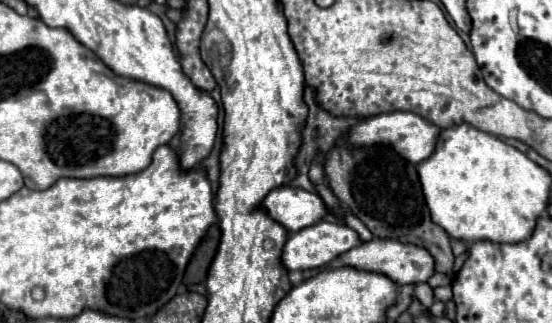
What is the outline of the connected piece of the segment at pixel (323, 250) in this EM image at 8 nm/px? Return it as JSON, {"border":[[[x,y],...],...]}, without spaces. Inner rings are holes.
{"border":[[[318,222],[288,236],[282,250],[282,266],[288,272],[320,268],[354,248],[358,242],[358,234],[352,228]]]}

